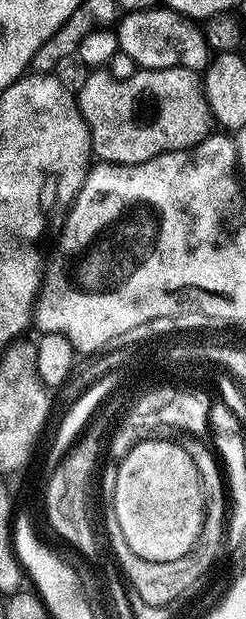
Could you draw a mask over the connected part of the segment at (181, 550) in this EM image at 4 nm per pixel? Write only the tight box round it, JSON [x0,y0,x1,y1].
[114,439,206,562]

